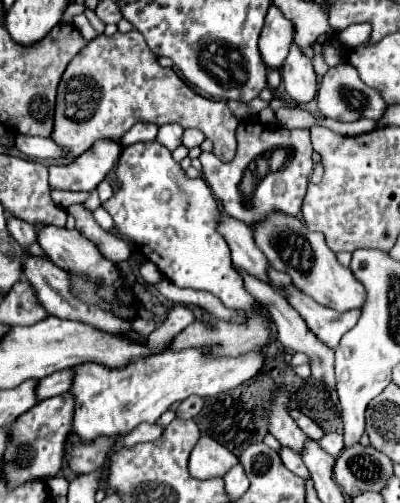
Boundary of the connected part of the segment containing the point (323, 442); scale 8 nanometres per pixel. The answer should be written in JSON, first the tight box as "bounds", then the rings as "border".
{"bounds":[317,433,343,457],"border":[[[325,433],[317,443],[321,445],[321,449],[329,451],[333,457],[337,457],[343,451],[343,435],[339,433]]]}

